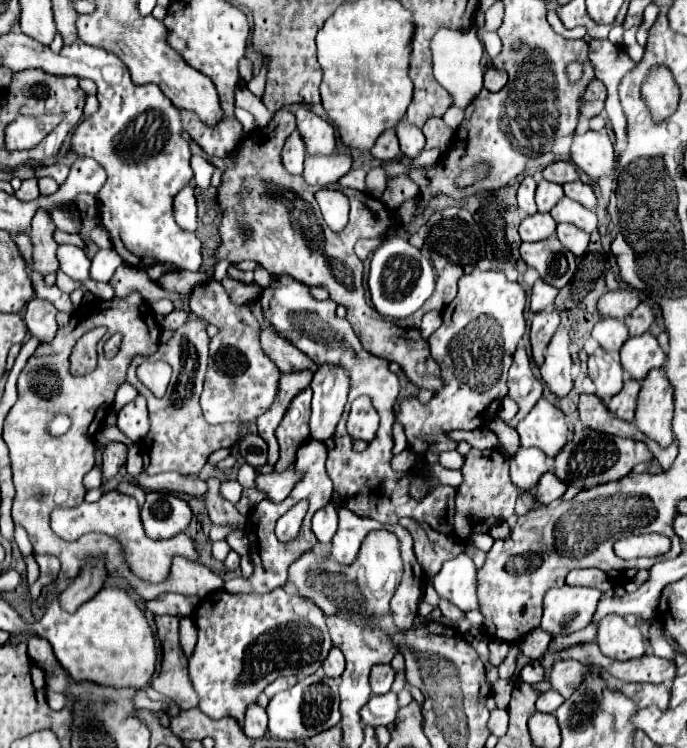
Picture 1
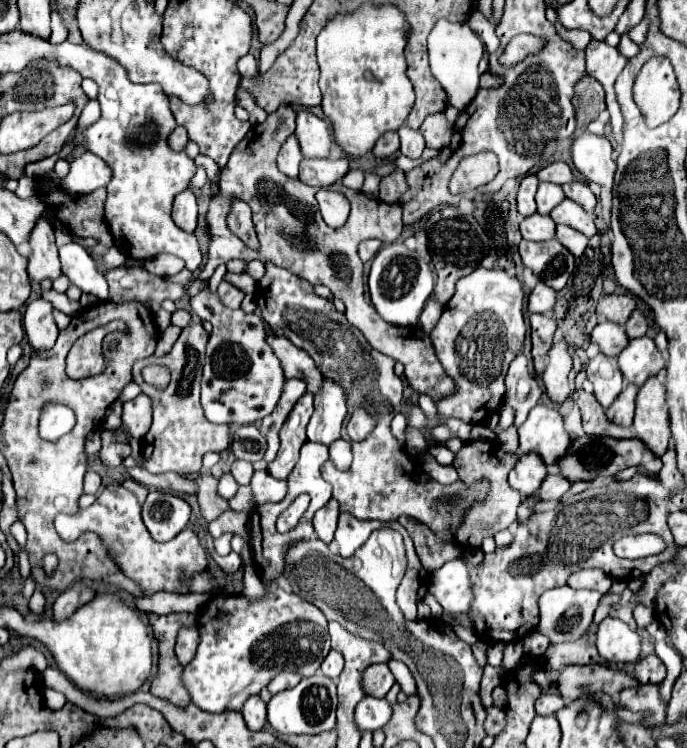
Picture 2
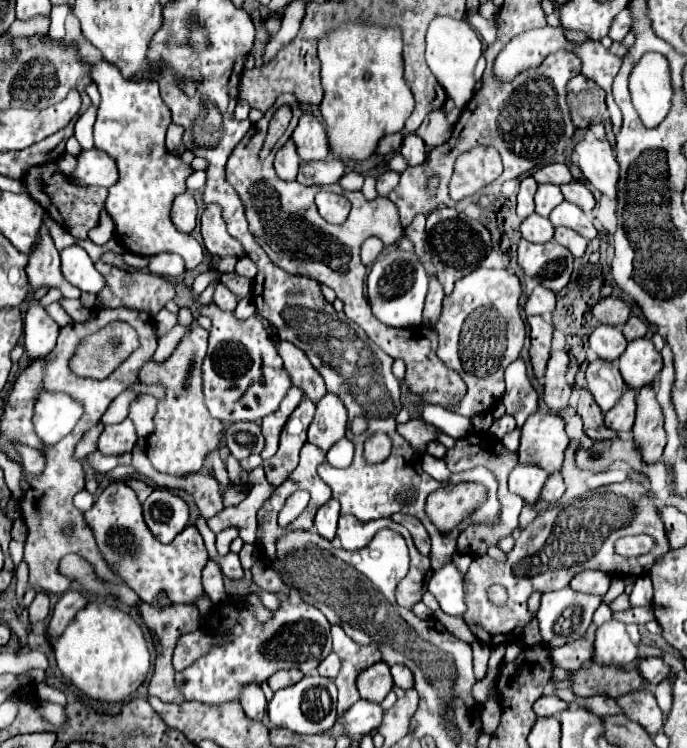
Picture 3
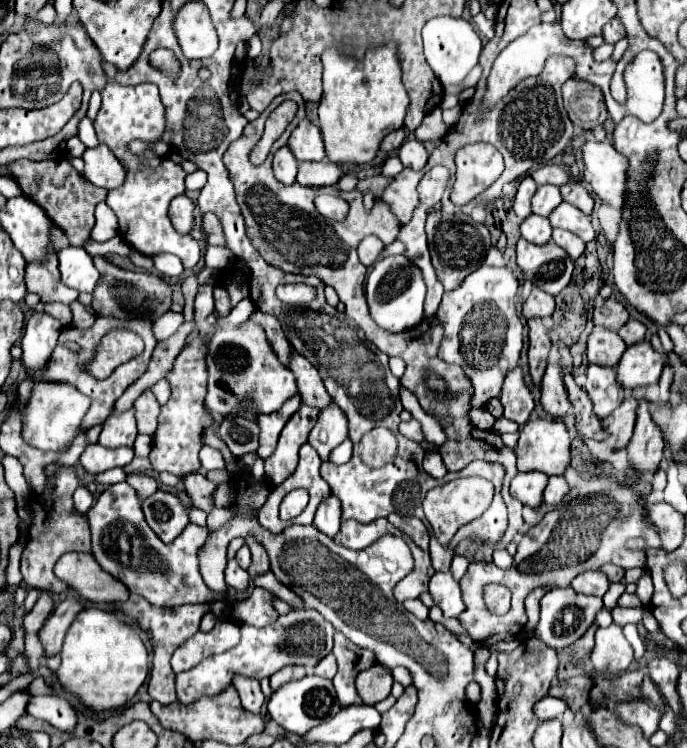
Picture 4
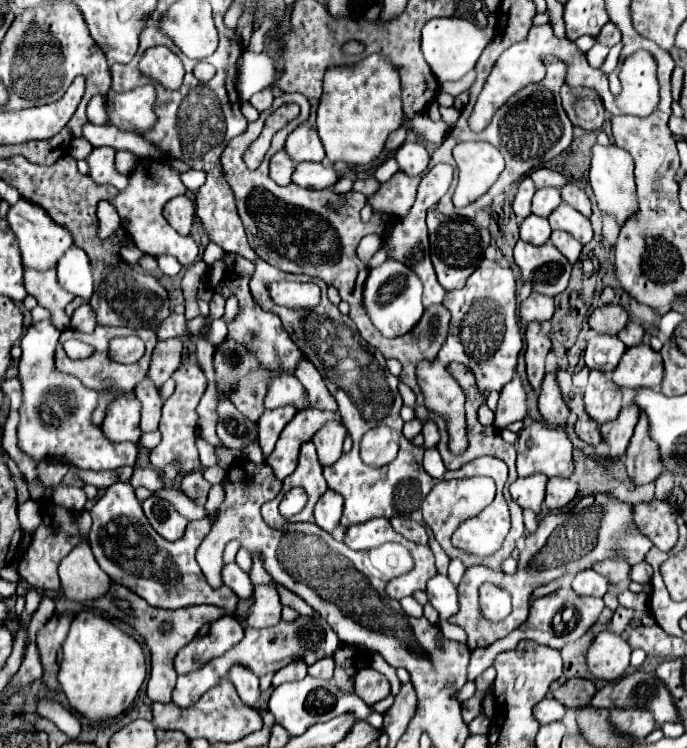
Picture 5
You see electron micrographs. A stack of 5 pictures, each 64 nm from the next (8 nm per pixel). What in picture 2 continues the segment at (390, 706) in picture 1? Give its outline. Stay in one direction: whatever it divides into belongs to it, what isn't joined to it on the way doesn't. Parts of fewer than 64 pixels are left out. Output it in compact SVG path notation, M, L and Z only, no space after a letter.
M366 696L364 700L358 702L356 710L354 710L354 720L360 732L374 732L378 728L382 728L384 724L388 724L392 716L392 704L388 704L384 698L370 698Z

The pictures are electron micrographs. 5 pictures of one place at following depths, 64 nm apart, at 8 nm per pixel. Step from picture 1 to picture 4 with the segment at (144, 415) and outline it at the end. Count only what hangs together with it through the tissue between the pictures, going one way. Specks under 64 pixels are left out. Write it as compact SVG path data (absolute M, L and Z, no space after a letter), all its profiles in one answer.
M144 390L140 398L134 402L136 408L136 420L138 420L138 432L140 434L154 434L158 426L158 414L160 414L160 404L152 390Z

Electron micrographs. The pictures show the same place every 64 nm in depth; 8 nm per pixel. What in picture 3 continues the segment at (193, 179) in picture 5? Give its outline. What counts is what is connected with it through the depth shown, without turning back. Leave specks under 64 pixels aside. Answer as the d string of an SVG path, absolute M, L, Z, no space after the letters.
M198 170L198 172L194 172L194 174L188 176L186 186L188 186L188 190L198 190L198 188L204 186L204 182L206 182L206 172Z

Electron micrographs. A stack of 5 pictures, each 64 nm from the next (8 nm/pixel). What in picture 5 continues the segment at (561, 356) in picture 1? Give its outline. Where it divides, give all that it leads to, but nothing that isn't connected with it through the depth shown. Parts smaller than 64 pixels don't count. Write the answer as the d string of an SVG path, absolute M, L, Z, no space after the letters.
M548 372L544 382L542 382L542 392L538 398L538 410L544 416L544 420L548 424L554 424L554 426L564 426L568 416L570 416L570 410L560 396L560 388L556 384L554 372Z

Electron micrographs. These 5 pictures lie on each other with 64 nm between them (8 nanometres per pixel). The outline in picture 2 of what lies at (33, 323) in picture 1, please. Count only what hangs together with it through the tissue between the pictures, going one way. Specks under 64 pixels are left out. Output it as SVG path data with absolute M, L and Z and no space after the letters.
M32 300L24 312L24 330L32 350L50 350L58 338L58 326L52 318L48 300Z

